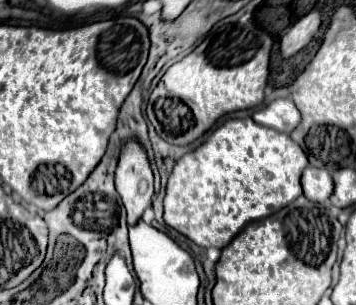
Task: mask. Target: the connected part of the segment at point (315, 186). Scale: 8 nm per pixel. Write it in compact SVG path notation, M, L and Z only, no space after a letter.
M307 166L303 176L301 176L301 186L303 186L303 194L307 198L311 198L311 202L327 202L331 198L333 192L333 178L327 170L315 168L315 166Z

